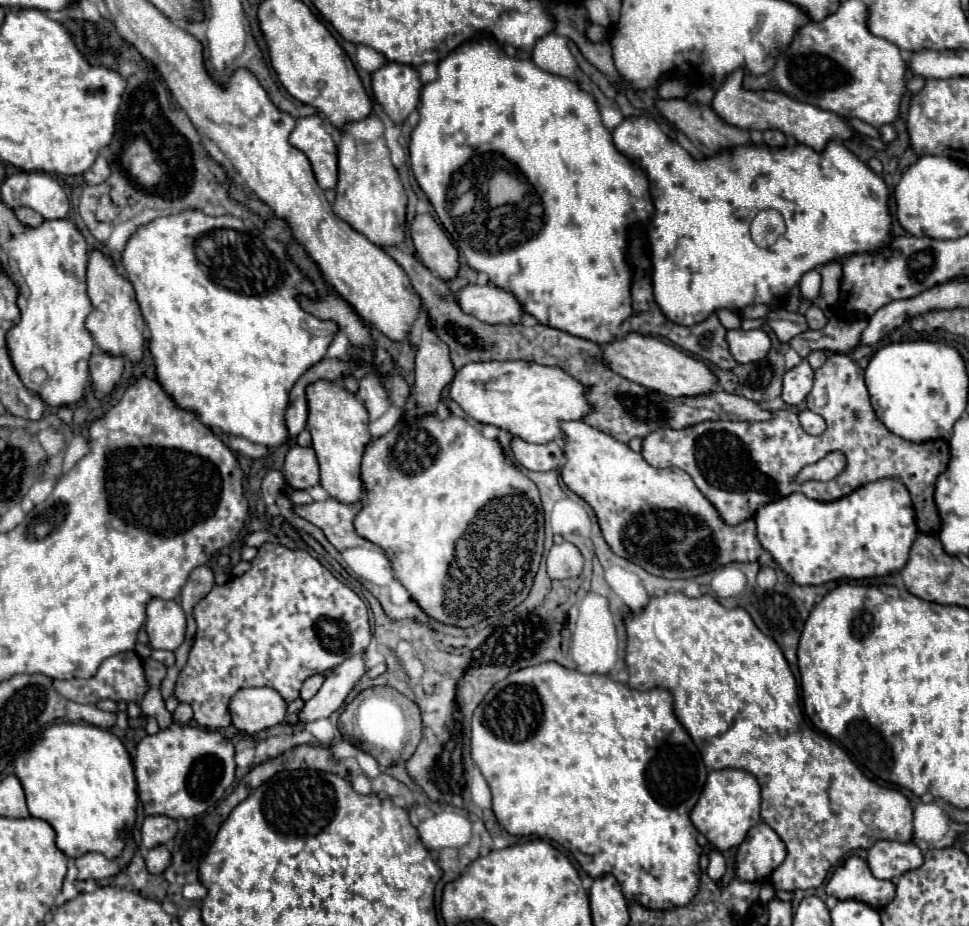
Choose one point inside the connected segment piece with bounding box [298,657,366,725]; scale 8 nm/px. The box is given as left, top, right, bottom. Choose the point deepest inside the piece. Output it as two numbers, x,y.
339,683

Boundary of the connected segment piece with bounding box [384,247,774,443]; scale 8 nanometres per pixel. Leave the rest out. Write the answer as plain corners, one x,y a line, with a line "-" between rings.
386,247
384,249
402,269
408,273
416,293
422,301
422,311
430,315
438,337
450,347
450,357
454,363
454,369
460,369
466,363
472,361
504,361
504,359
524,359
548,367
560,367
570,377
578,379
586,387
586,399
590,403
590,413
582,419
590,427
604,431
612,435
614,439
628,443
634,437
646,437
650,431
660,427
672,427
672,429
686,429
690,425
702,423
702,421
714,421
714,419
726,419
726,421
768,421
774,415
766,409
762,409
758,403
750,403
750,399
742,399
740,395
726,393
724,389
716,389
710,395
702,397
668,397
658,391
648,391
646,387
632,383
624,379
622,375
614,373
610,365
602,359
600,345
570,335
566,331
558,331
554,327
546,325
490,325
482,323
480,319
474,319
472,315
466,315
462,307
458,307
458,299
454,299
454,293
448,289
446,281
432,275
430,269
426,269
414,255
398,249
398,247

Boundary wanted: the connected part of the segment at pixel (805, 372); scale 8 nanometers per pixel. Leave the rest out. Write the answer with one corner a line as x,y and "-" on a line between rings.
803,359
800,365
796,365
790,371
786,371
782,399
788,405
798,405
810,393
812,383
814,383
814,369
810,367
807,359

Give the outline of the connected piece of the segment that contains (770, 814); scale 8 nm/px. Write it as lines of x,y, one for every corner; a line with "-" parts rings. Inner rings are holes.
664,593
664,595
650,597
648,605
638,615
628,613
624,617
624,623
626,623
626,633
628,633
628,645
626,645
628,683
626,685
630,689
636,689
636,691
648,691
648,689
662,687
662,689
666,689
666,691
672,693
672,697
676,701
676,705
674,705
676,717
684,725
684,729
690,733
694,745
698,747
698,751
700,751
700,755
702,755
702,759
704,759
704,763
706,763
706,767
710,771
724,769
724,767
732,767
732,769
750,771
758,779
758,783
762,787
762,821
768,823
784,839
784,843
788,847
788,857
772,873
772,883
774,883
776,889
796,891
796,889
818,887
826,879
826,875
832,869
832,865
836,865
852,849
860,849
860,847
862,849
870,849
876,841
910,841
912,839
912,807
910,807
908,799
898,789
880,787
878,783
870,781
832,739
828,739
820,731
814,731
814,727
808,727
808,723
806,723
806,719
802,715
796,679
790,673
790,667
788,667
786,657
782,655
782,651
776,645
776,641
772,637
766,637
754,625
752,617
748,615
746,609
740,609
740,607
738,609
726,609
726,607
722,607
710,595
702,595
698,599
692,599
692,597
686,597
684,593

